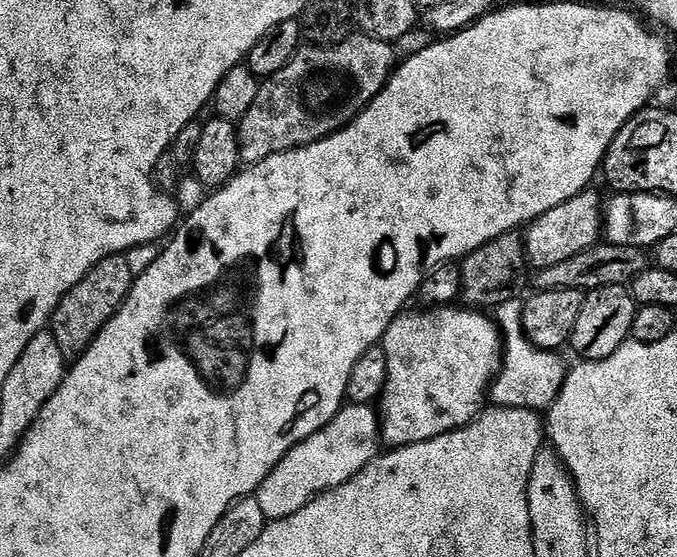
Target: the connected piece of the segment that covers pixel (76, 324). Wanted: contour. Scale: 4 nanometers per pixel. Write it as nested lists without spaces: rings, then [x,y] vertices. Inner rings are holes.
[[[124,254],[106,257],[84,275],[78,286],[68,291],[62,302],[58,302],[50,321],[50,331],[65,361],[76,361],[94,342],[106,322],[110,322],[112,315],[123,306],[134,279],[134,271],[132,272],[131,266],[128,265],[128,259]]]

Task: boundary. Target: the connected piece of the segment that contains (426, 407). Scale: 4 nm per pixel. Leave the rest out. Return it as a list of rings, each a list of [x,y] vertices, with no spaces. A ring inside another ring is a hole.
[[[441,306],[438,308],[425,307],[424,312],[411,312],[405,310],[390,322],[382,341],[386,356],[386,370],[388,371],[388,381],[385,382],[384,391],[378,399],[378,417],[380,420],[380,438],[389,449],[410,446],[418,442],[426,442],[430,438],[438,438],[447,432],[453,432],[459,428],[464,428],[472,423],[480,415],[486,404],[486,397],[489,395],[492,382],[500,371],[502,363],[502,336],[497,325],[487,320],[485,313],[480,310],[473,310],[467,306]]]

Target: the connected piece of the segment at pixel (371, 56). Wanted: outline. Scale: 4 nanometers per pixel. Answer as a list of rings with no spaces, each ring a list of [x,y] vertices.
[[[352,34],[344,41],[327,46],[304,46],[296,56],[278,70],[278,74],[267,77],[254,98],[254,106],[238,121],[240,134],[240,158],[251,166],[270,158],[274,154],[289,152],[307,144],[318,142],[347,126],[366,105],[381,92],[397,67],[396,52],[387,40],[375,40],[373,36]]]

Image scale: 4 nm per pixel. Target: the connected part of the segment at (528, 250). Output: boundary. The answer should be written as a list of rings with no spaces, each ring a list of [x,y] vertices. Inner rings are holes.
[[[594,188],[584,189],[574,198],[533,220],[523,237],[523,253],[527,265],[535,271],[564,262],[598,242],[602,228],[602,199]]]

